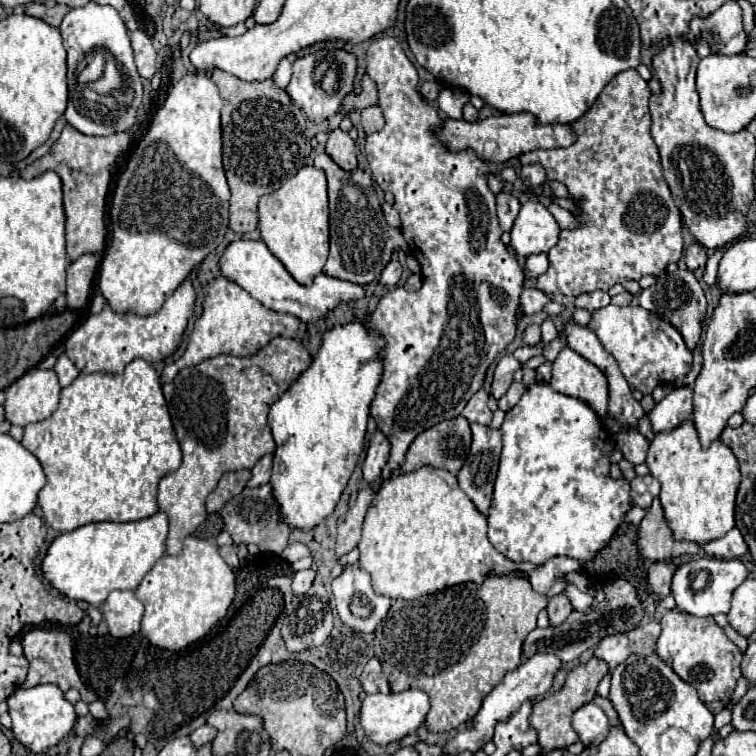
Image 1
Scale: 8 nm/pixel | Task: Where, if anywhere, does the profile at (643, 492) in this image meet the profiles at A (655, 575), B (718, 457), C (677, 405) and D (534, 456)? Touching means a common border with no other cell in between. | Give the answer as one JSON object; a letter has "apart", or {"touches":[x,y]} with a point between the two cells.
{"A":"apart","B":{"touches":[658,481]},"C":"apart","D":{"touches":[630,494]}}

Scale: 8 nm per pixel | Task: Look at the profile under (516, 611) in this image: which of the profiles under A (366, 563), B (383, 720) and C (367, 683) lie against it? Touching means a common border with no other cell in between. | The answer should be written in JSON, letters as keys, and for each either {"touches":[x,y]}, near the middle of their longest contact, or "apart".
{"A":{"touches":[452,586]},"B":{"touches":[419,690]},"C":{"touches":[383,672]}}

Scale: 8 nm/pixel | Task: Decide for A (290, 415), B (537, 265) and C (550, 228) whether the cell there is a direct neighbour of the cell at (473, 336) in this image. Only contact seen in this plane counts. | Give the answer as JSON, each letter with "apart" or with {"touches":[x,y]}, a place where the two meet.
{"A":{"touches":[380,361]},"B":{"touches":[523,271]},"C":{"touches":[515,254]}}

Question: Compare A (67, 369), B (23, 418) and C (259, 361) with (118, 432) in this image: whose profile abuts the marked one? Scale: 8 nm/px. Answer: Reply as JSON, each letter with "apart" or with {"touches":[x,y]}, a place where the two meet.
{"A":{"touches":[71,381]},"B":{"touches":[50,414]},"C":{"touches":[177,442]}}

